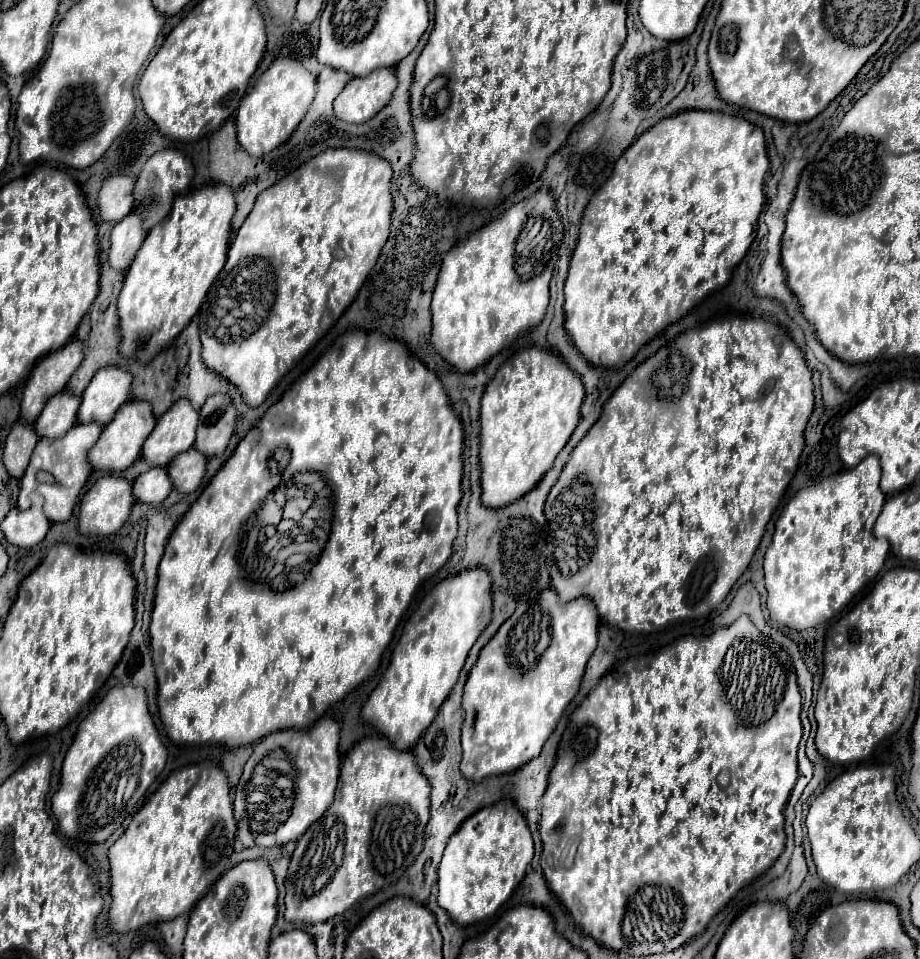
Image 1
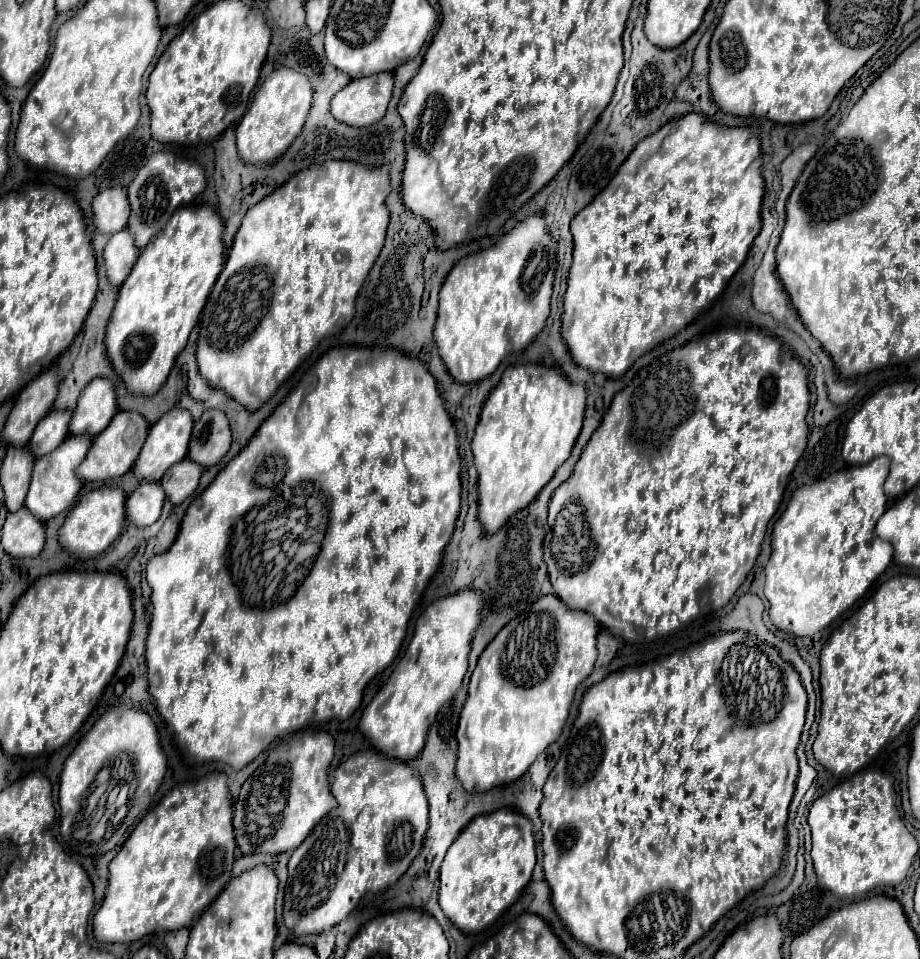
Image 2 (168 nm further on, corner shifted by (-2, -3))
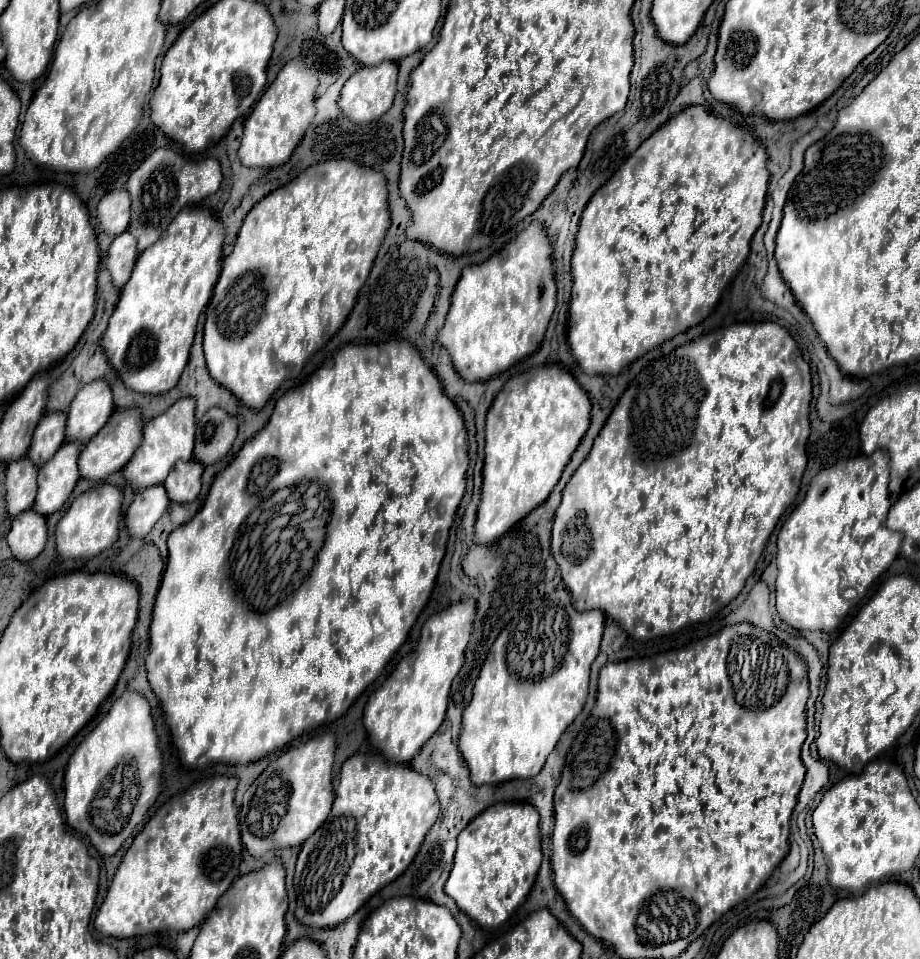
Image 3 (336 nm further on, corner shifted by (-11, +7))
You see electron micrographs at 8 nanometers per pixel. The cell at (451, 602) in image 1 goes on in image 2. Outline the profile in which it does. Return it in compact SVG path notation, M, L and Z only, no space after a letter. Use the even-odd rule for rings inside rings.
M463 590L463 592L457 592L457 594L445 596L441 602L435 600L417 618L415 634L413 634L401 662L393 670L391 678L383 684L383 690L379 690L379 696L375 696L371 700L371 704L363 710L363 716L359 720L359 730L369 738L369 742L379 752L383 752L385 756L389 756L393 760L401 760L401 762L409 762L409 760L419 756L419 752L425 746L427 730L433 724L439 708L447 700L451 700L455 696L455 692L461 688L461 680L467 672L467 656L469 656L473 632L475 632L475 628L481 620L481 616L479 616L481 606L483 606L481 596L475 590Z

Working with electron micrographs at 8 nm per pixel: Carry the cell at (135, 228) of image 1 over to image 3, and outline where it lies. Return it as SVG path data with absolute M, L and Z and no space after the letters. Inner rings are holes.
M126 230L122 234L118 234L110 248L108 248L108 258L106 258L106 268L110 270L110 276L112 276L112 284L116 288L122 288L132 270L134 270L134 264L136 264L136 258L138 258L138 248L136 248L136 238Z

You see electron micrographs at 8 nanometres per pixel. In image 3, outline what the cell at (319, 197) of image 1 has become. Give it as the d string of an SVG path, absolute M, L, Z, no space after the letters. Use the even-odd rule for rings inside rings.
M326 160L322 164L314 164L310 168L306 168L304 172L300 172L294 180L290 180L288 184L284 184L282 188L274 190L272 194L268 194L266 198L262 198L250 212L248 216L244 218L244 224L238 232L238 238L236 238L236 244L232 248L232 252L224 258L224 264L222 264L222 274L220 274L220 280L214 288L214 296L208 304L208 310L206 310L206 324L204 324L204 356L206 356L206 366L208 366L208 372L210 376L222 384L224 388L228 388L238 400L242 400L248 408L254 408L254 410L260 410L268 398L274 394L274 390L286 380L286 378L296 378L306 360L316 352L320 350L336 332L338 328L344 324L344 320L348 318L350 310L354 308L356 304L356 296L358 296L358 290L364 286L370 270L372 270L372 264L376 260L376 254L384 242L384 236L386 236L386 230L390 228L390 210L388 210L388 190L386 190L386 178L382 172L378 170L372 170L368 166L362 166L354 160Z

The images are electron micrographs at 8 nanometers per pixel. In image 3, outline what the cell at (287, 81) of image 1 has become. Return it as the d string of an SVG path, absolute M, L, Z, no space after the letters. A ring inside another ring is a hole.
M292 58L288 64L280 68L276 80L268 86L268 90L262 94L262 98L256 102L254 110L244 122L244 134L238 150L238 158L244 166L272 168L288 162L292 150L302 140L306 128L310 126L316 114L316 88L318 76L302 58Z

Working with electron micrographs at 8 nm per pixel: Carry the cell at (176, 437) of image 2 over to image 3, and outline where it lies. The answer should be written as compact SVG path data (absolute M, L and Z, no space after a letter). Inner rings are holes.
M180 398L176 404L172 404L164 414L156 416L154 420L146 422L144 426L144 440L138 446L136 454L132 456L132 462L124 466L124 476L130 482L130 486L142 490L152 484L162 484L166 480L166 474L176 464L176 460L190 460L194 450L194 434L196 434L196 400L194 398Z

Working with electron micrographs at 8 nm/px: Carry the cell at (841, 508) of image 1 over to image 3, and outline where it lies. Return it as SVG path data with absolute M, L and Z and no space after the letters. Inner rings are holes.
M876 450L870 456L856 456L846 462L836 462L818 472L804 500L794 508L778 534L778 578L776 578L776 610L778 616L796 630L834 630L848 610L858 604L868 586L894 562L900 552L902 534L886 528L886 514L890 510L888 490L890 454Z

